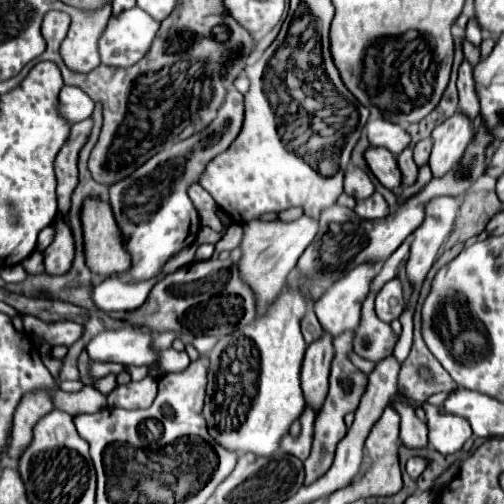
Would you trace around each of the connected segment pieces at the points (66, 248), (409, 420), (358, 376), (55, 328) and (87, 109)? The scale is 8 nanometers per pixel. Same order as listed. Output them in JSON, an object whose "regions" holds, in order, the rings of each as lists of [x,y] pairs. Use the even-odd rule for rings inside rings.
{"regions":[[[[58,216],[54,222],[54,228],[56,228],[56,236],[52,244],[42,252],[42,256],[44,256],[46,272],[62,274],[70,268],[74,260],[74,240],[72,240],[70,226],[64,222],[64,218]]],[[[392,400],[390,406],[400,414],[400,440],[408,448],[424,448],[428,444],[428,428],[422,420],[416,418],[414,406],[410,406],[406,400]]],[[[346,332],[346,334],[340,334],[338,338],[334,338],[334,350],[336,350],[336,354],[334,354],[334,360],[332,360],[332,372],[330,372],[330,392],[326,396],[324,406],[316,414],[312,450],[310,450],[310,456],[304,460],[304,472],[306,472],[304,484],[306,486],[312,484],[314,480],[318,480],[320,476],[324,476],[330,470],[336,446],[346,436],[344,416],[358,408],[360,398],[362,398],[362,394],[366,392],[366,386],[368,386],[368,376],[364,372],[360,372],[348,360],[348,352],[352,352],[352,332]]],[[[23,315],[22,320],[25,332],[32,332],[36,336],[46,338],[52,346],[58,346],[58,344],[72,346],[84,334],[84,326],[76,324],[76,322],[48,324],[48,322],[42,322],[40,318],[34,318],[34,316],[30,315]]],[[[64,86],[60,90],[58,112],[68,124],[76,124],[76,122],[82,122],[82,120],[90,118],[92,110],[94,110],[94,102],[80,88]]]]}

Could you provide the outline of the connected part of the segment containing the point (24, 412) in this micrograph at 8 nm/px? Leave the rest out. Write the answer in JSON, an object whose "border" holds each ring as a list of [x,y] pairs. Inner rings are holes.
{"border":[[[34,390],[22,396],[16,412],[14,412],[14,424],[12,424],[12,438],[8,456],[12,460],[18,460],[22,448],[26,448],[26,442],[32,440],[32,426],[42,418],[42,414],[48,414],[54,408],[54,402],[50,400],[50,394],[46,390]]]}

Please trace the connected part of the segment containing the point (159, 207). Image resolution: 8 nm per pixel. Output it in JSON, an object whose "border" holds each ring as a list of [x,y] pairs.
{"border":[[[230,90],[210,126],[196,130],[190,138],[158,152],[130,176],[110,186],[110,206],[132,262],[128,272],[116,274],[122,282],[142,282],[158,276],[172,256],[194,244],[200,230],[200,216],[188,198],[188,186],[198,182],[198,176],[210,158],[222,154],[232,144],[242,128],[242,120],[244,96],[238,90]]]}

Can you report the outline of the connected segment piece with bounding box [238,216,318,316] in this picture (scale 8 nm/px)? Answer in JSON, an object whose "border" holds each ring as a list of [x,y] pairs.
{"border":[[[300,216],[298,220],[288,222],[288,224],[278,222],[278,220],[272,220],[272,222],[250,220],[242,224],[242,230],[244,230],[244,236],[240,242],[242,258],[238,262],[240,278],[254,292],[256,310],[258,310],[258,316],[262,316],[284,290],[288,276],[296,268],[300,254],[306,250],[310,240],[314,240],[318,232],[318,222],[310,220],[308,216]]]}

